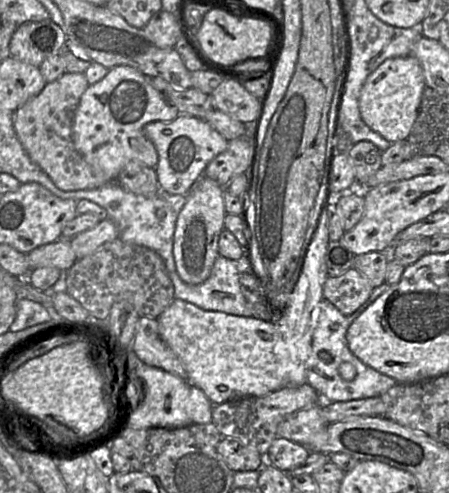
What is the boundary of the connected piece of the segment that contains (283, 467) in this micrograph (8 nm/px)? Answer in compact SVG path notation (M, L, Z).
M276 438L264 457L268 464L283 472L289 472L302 464L309 454L310 450L303 445L288 439Z

